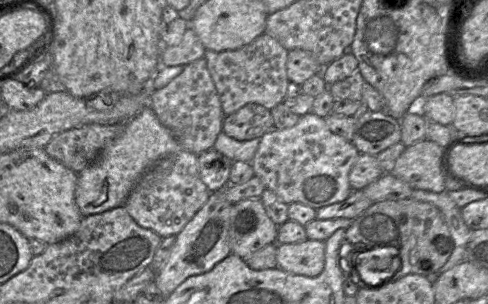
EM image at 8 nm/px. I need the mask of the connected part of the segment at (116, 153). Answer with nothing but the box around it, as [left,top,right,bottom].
[75,107,182,217]

